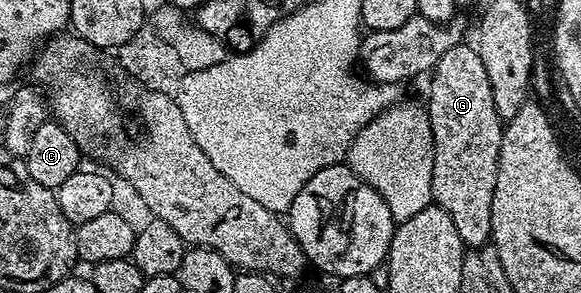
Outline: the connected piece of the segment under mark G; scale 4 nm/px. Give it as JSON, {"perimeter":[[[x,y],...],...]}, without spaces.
{"perimeter":[[[459,43],[441,56],[441,61],[430,72],[431,88],[427,91],[425,106],[433,133],[433,181],[431,197],[434,206],[445,209],[453,221],[457,233],[461,233],[464,248],[478,249],[491,238],[493,217],[493,189],[497,189],[497,165],[501,157],[501,141],[505,121],[497,113],[493,101],[493,89],[489,85],[489,73],[485,73],[485,61],[481,61],[474,46]]]}

